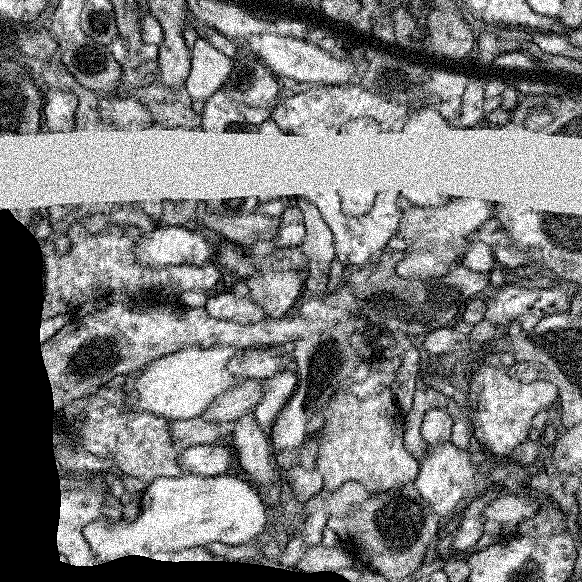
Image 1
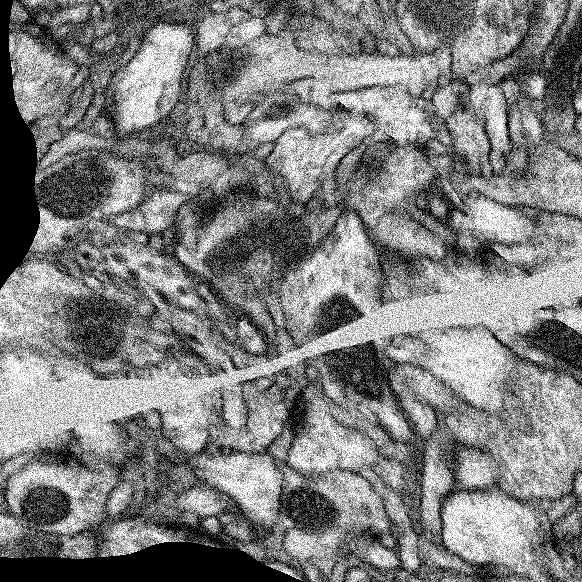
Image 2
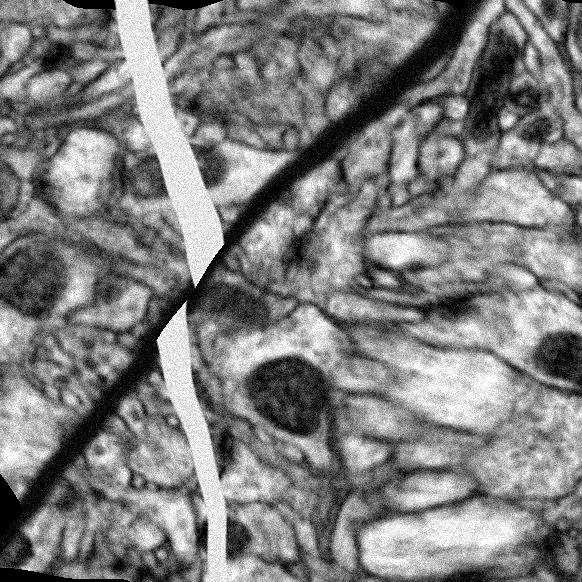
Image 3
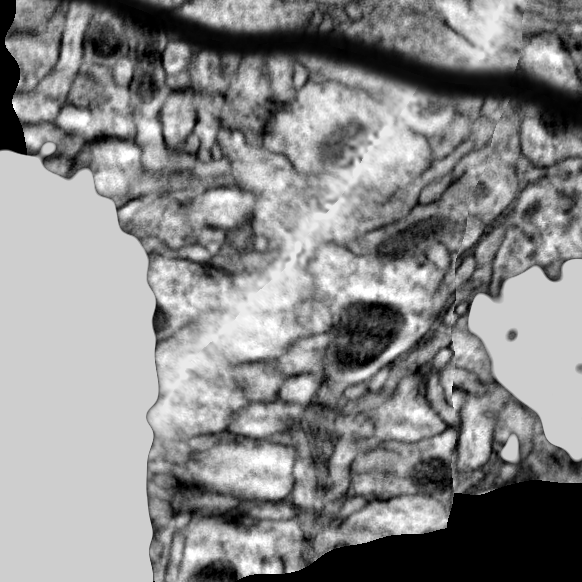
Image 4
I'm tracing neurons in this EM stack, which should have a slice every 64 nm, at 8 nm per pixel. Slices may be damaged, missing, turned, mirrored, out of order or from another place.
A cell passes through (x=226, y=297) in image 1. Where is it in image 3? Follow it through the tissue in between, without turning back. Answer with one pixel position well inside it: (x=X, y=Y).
(x=349, y=306)

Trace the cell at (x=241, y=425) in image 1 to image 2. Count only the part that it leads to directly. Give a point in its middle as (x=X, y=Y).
(x=437, y=479)

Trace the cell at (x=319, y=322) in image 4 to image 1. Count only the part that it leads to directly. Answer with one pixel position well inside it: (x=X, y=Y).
(x=255, y=363)

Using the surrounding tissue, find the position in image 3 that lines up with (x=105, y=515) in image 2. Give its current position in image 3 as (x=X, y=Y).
(x=65, y=557)

